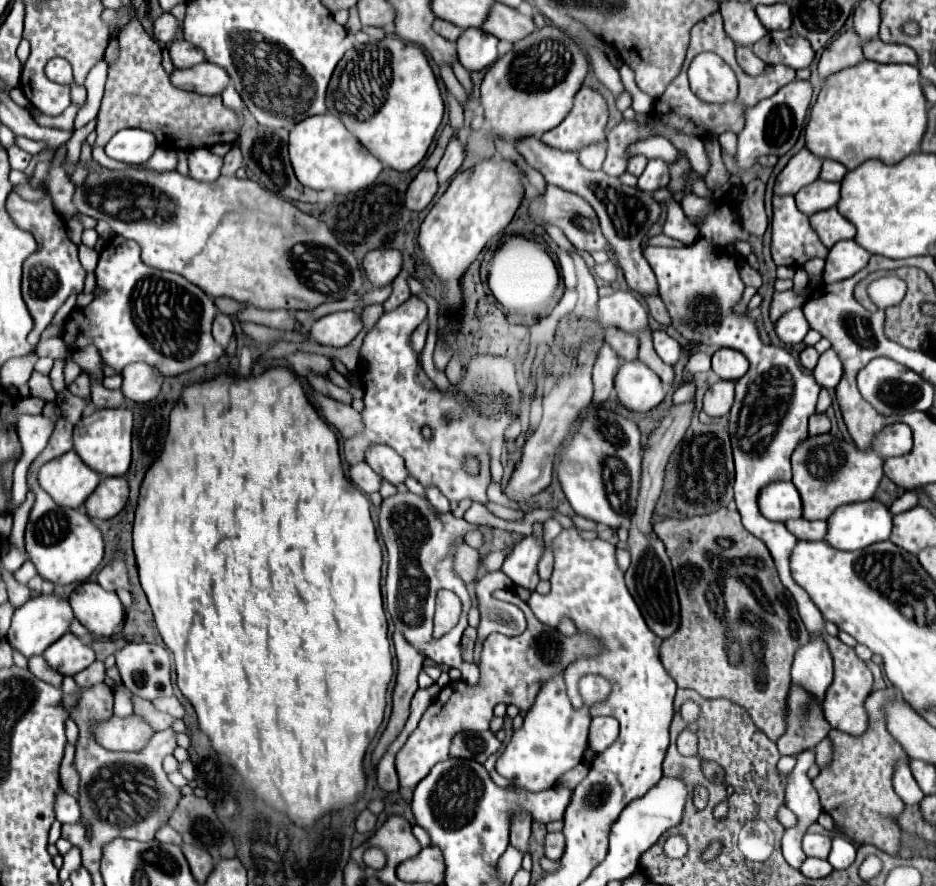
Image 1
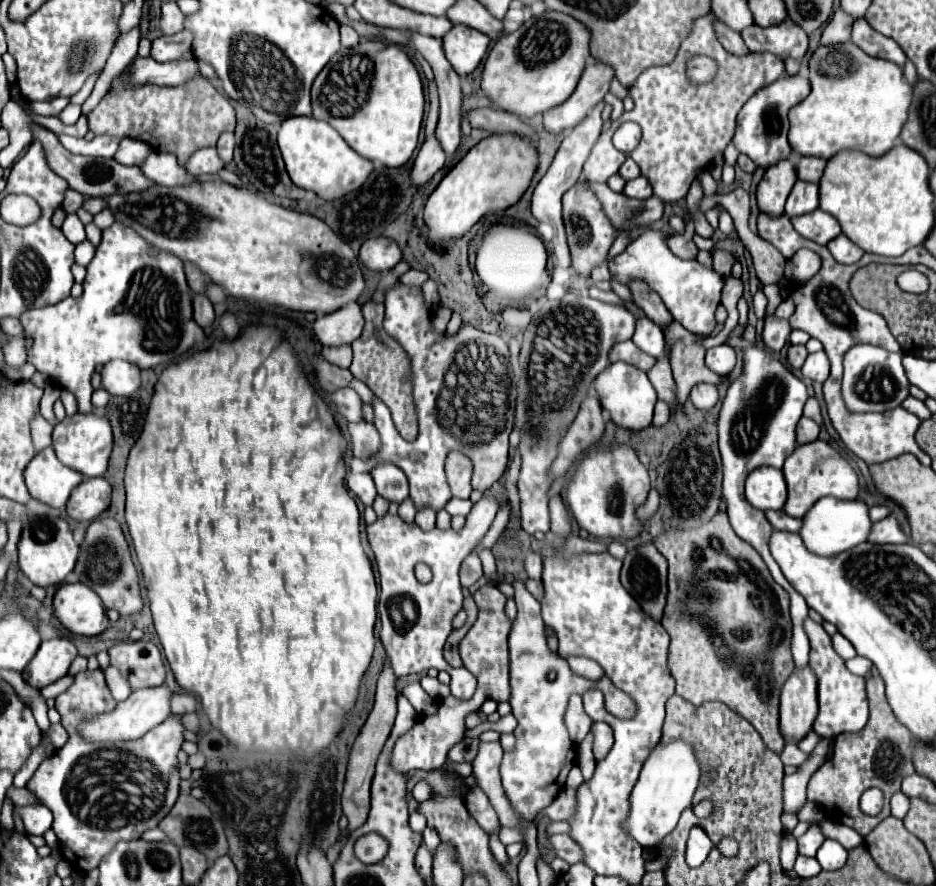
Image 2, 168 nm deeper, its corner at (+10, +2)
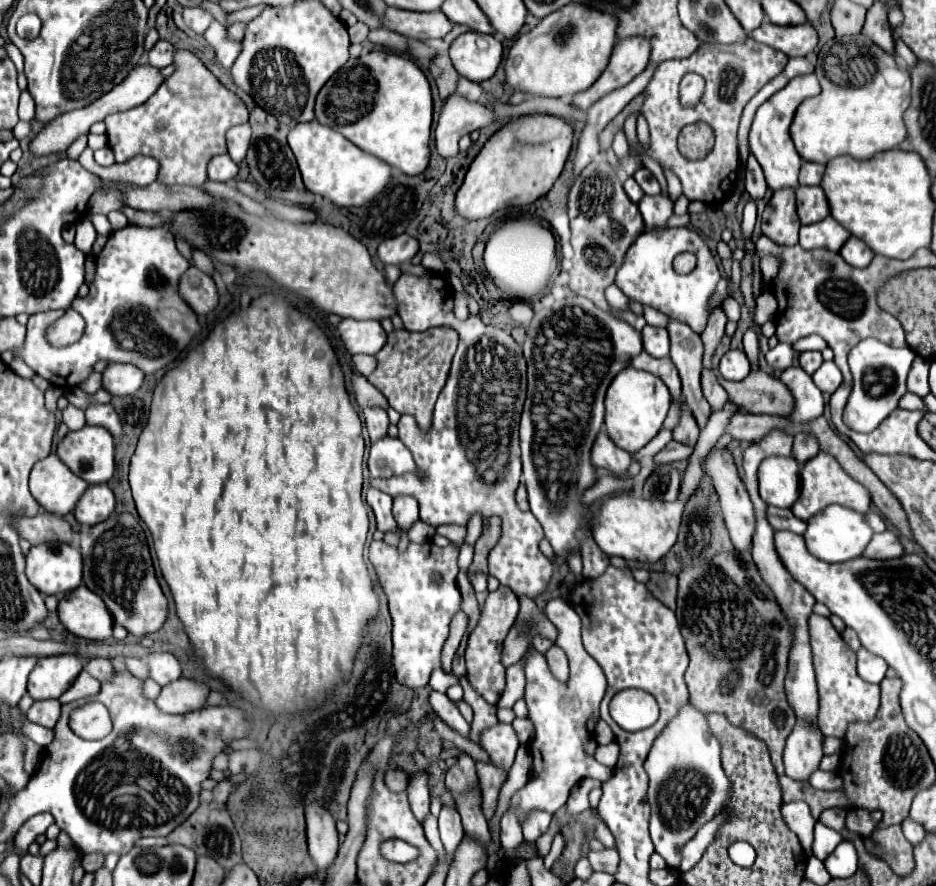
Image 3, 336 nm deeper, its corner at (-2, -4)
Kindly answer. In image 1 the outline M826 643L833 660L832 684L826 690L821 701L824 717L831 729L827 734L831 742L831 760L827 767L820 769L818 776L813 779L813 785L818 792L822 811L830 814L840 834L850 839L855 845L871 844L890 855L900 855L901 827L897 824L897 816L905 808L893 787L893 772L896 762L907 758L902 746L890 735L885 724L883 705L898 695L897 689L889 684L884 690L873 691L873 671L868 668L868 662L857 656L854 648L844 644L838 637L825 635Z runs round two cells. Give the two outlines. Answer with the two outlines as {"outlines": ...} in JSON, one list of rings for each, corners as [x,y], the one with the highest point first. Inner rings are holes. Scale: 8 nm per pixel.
{"outlines":[[[[826,634],[825,640],[833,660],[833,679],[821,701],[824,717],[828,720],[831,729],[854,736],[862,735],[868,724],[864,702],[873,691],[874,672],[868,668],[868,662],[857,656],[854,648],[844,644],[840,638]]],[[[891,684],[884,690],[871,691],[864,702],[868,724],[862,735],[830,729],[827,737],[831,742],[831,760],[813,779],[822,811],[832,816],[840,834],[857,846],[871,844],[890,855],[901,854],[898,848],[903,833],[897,816],[905,808],[904,801],[894,791],[893,772],[896,762],[907,758],[902,746],[888,732],[883,713],[883,705],[896,695],[898,691]]]]}

